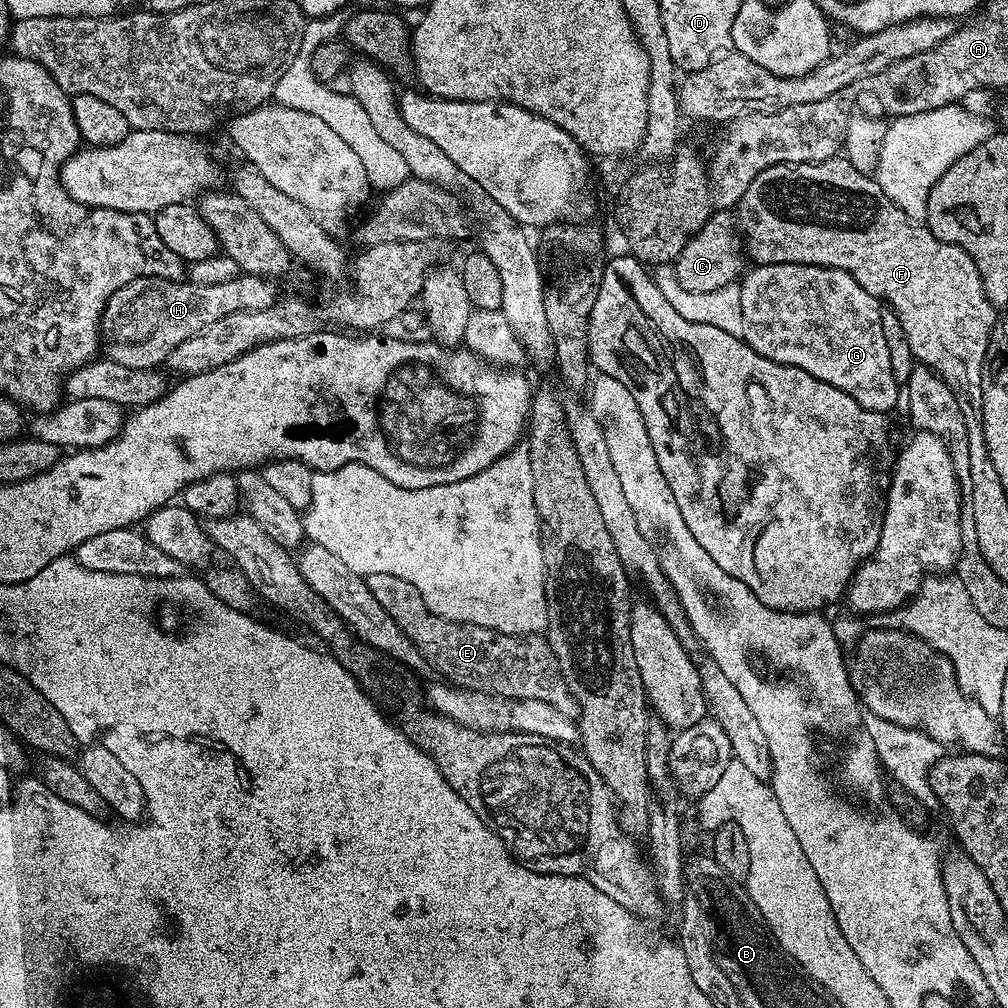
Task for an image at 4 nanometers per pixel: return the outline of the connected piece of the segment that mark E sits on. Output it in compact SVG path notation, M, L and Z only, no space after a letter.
M370 574L367 576L370 594L378 600L382 610L398 622L402 634L418 646L425 661L441 672L445 681L472 692L486 692L489 696L505 696L507 700L537 700L554 706L566 718L579 721L578 698L566 686L560 673L554 650L540 634L513 634L508 630L463 624L447 620L431 612L422 602L422 594L414 590L410 582L394 578L394 574Z

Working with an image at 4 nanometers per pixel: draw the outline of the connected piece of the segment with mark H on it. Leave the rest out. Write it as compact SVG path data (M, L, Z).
M238 274L226 282L214 282L214 286L202 286L179 280L163 280L153 276L140 276L134 282L126 282L122 290L114 290L106 302L100 315L100 343L105 357L114 362L122 362L122 366L135 368L156 368L167 361L168 355L190 338L190 334L198 334L202 326L210 326L210 322L218 322L218 318L226 318L226 314L238 314L250 310L266 310L266 306L274 306L278 292L271 279L263 276Z

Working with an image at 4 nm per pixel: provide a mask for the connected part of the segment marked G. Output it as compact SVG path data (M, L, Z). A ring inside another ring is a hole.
M762 264L743 273L739 281L742 294L743 340L754 351L786 366L806 370L830 386L838 386L858 406L871 412L891 413L896 403L901 403L902 388L890 370L890 346L882 335L881 301L866 294L846 270L826 266L802 264Z

